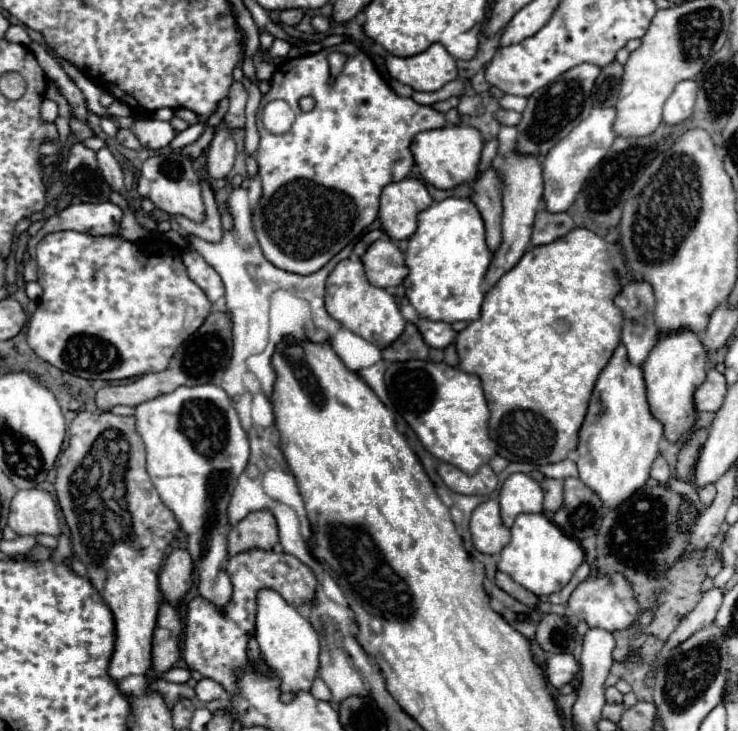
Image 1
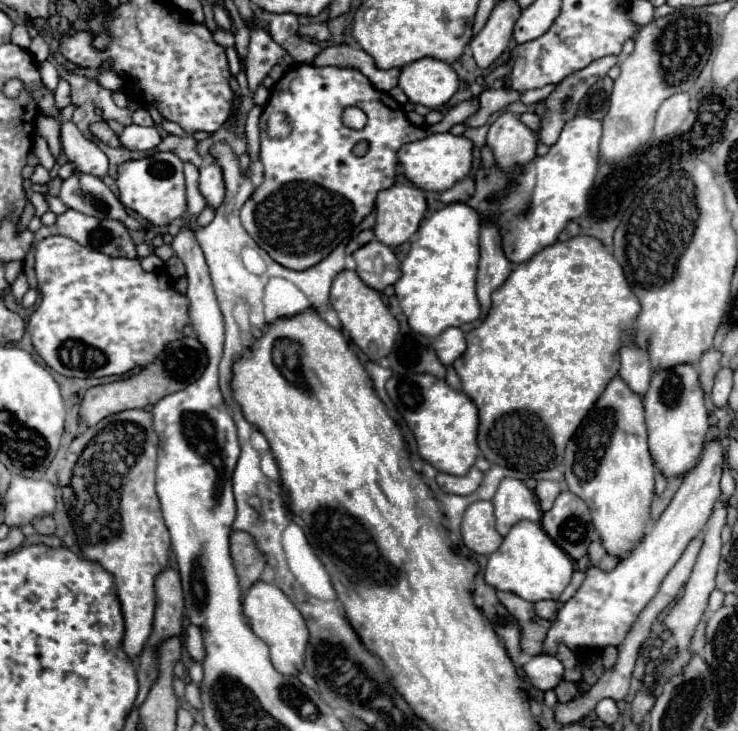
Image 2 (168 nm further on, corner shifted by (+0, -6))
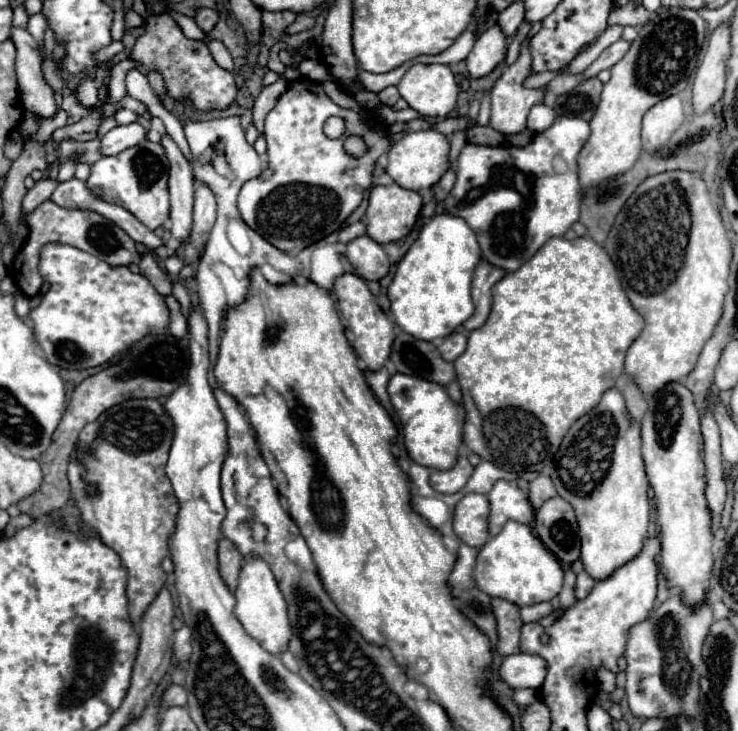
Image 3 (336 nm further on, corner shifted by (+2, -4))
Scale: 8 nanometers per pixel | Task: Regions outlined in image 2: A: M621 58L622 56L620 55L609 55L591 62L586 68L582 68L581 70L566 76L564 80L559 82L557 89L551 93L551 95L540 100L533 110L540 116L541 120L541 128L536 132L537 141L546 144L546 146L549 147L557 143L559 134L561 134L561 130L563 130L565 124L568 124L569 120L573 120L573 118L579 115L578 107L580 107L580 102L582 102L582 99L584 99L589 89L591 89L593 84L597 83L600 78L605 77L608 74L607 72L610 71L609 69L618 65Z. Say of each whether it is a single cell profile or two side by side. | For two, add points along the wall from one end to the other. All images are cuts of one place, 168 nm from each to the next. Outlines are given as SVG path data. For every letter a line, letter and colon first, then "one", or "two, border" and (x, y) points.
A: one

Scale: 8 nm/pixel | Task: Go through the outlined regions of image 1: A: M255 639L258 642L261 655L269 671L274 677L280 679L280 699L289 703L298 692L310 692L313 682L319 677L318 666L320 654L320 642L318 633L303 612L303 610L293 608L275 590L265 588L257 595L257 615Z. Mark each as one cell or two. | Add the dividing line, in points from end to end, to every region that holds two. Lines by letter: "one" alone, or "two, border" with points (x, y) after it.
A: one

